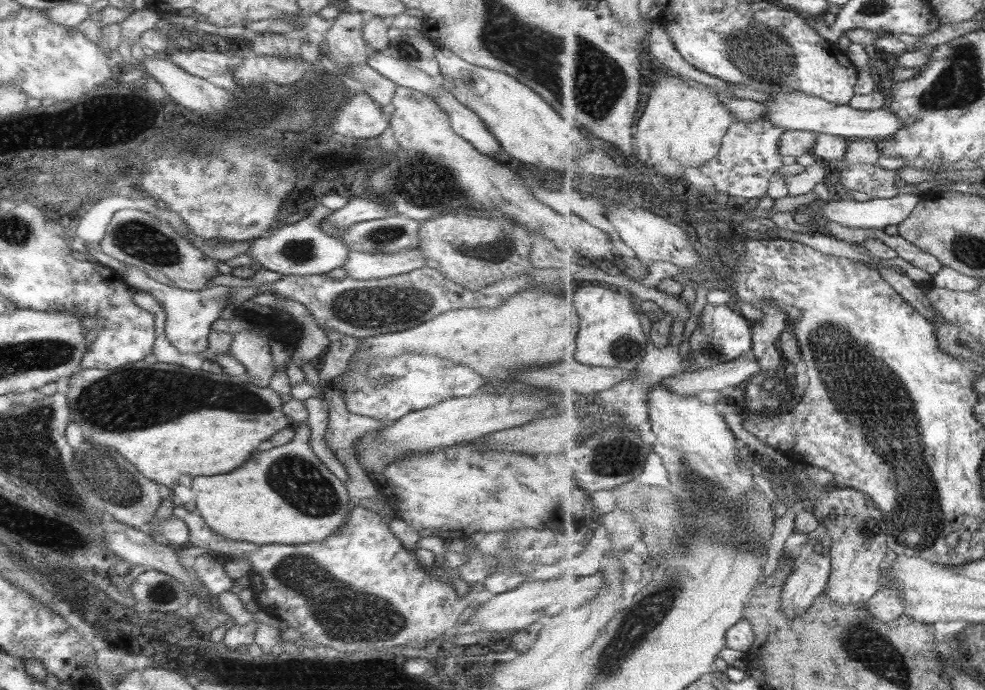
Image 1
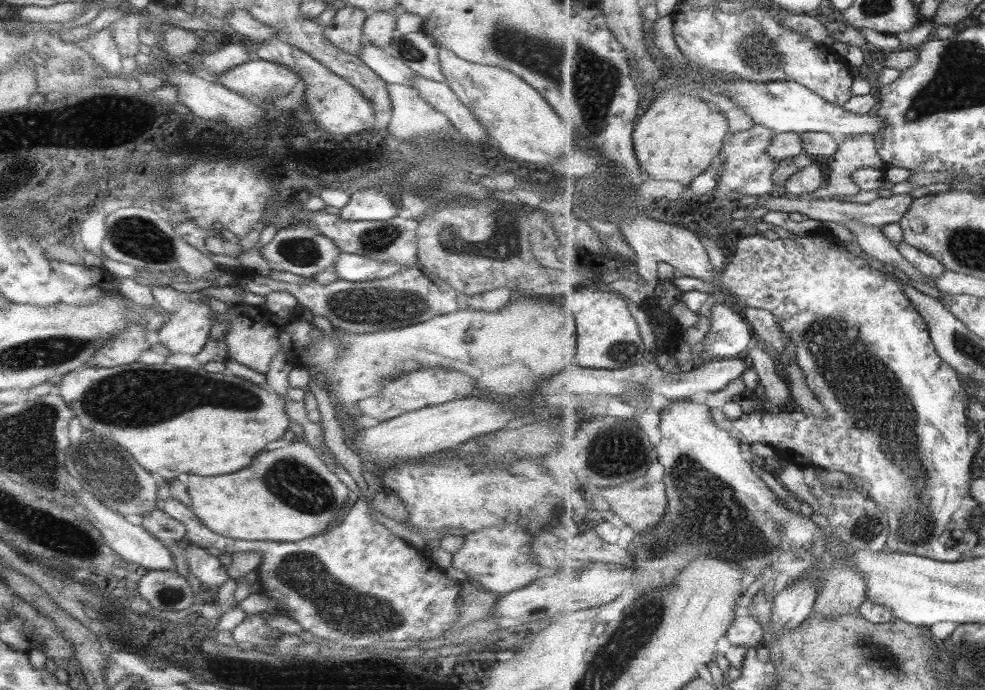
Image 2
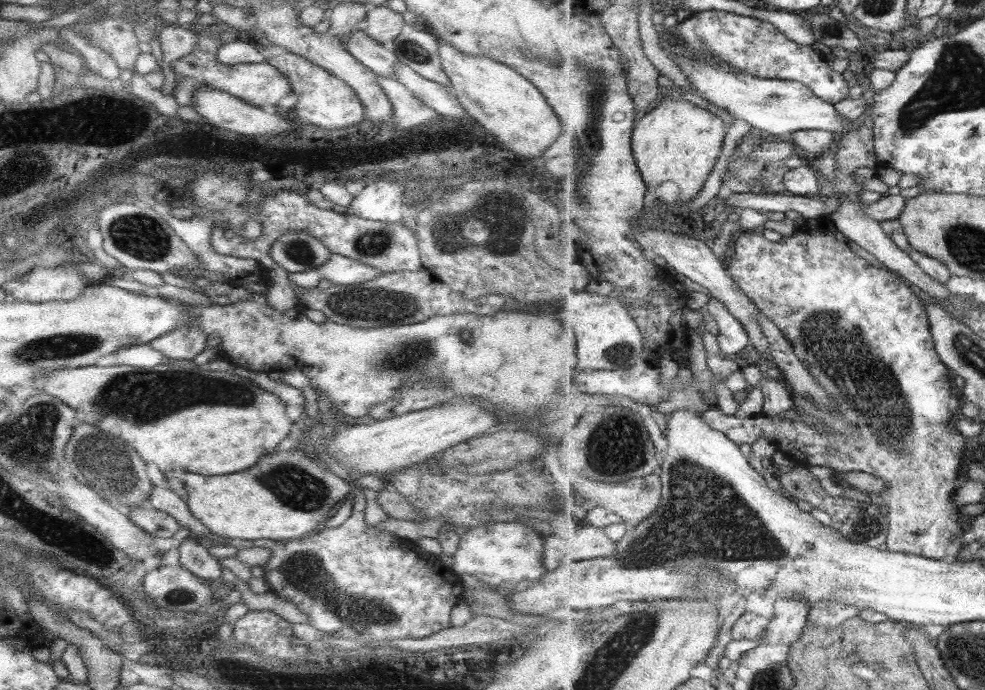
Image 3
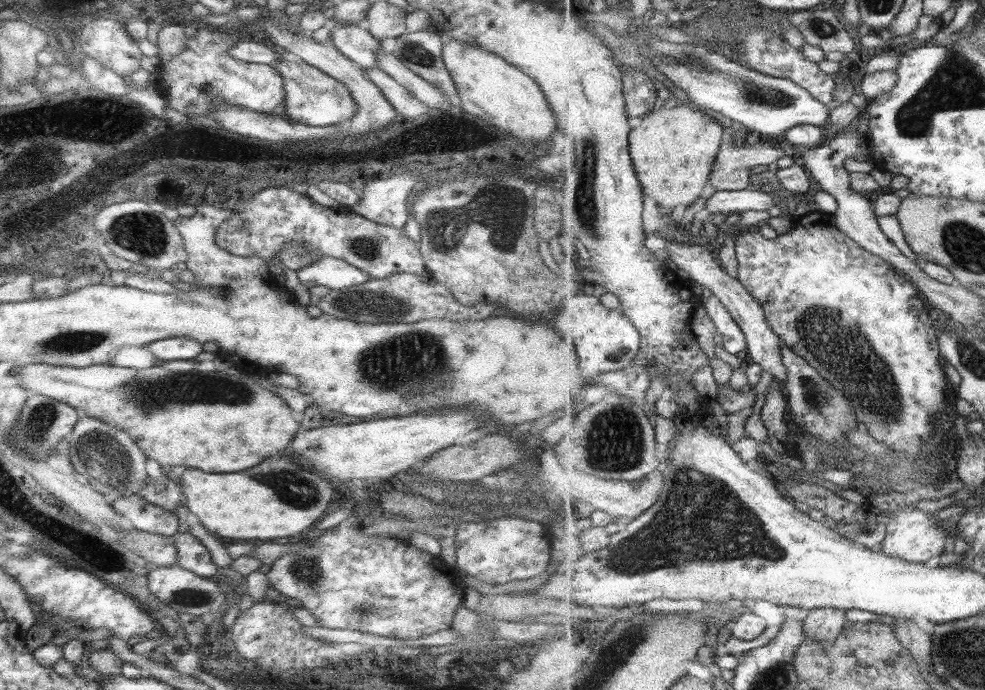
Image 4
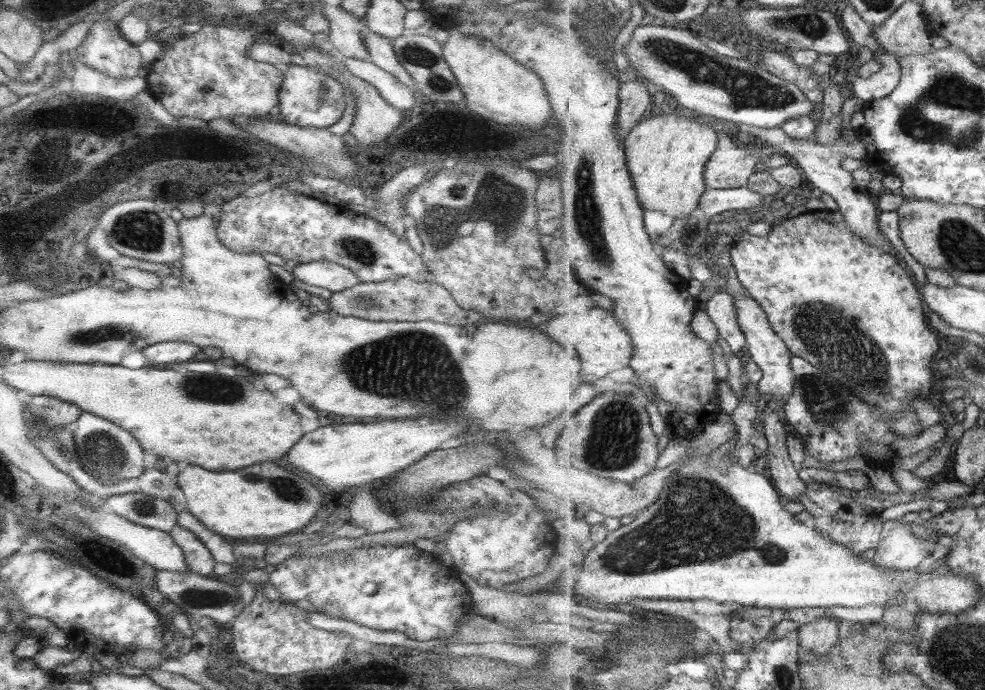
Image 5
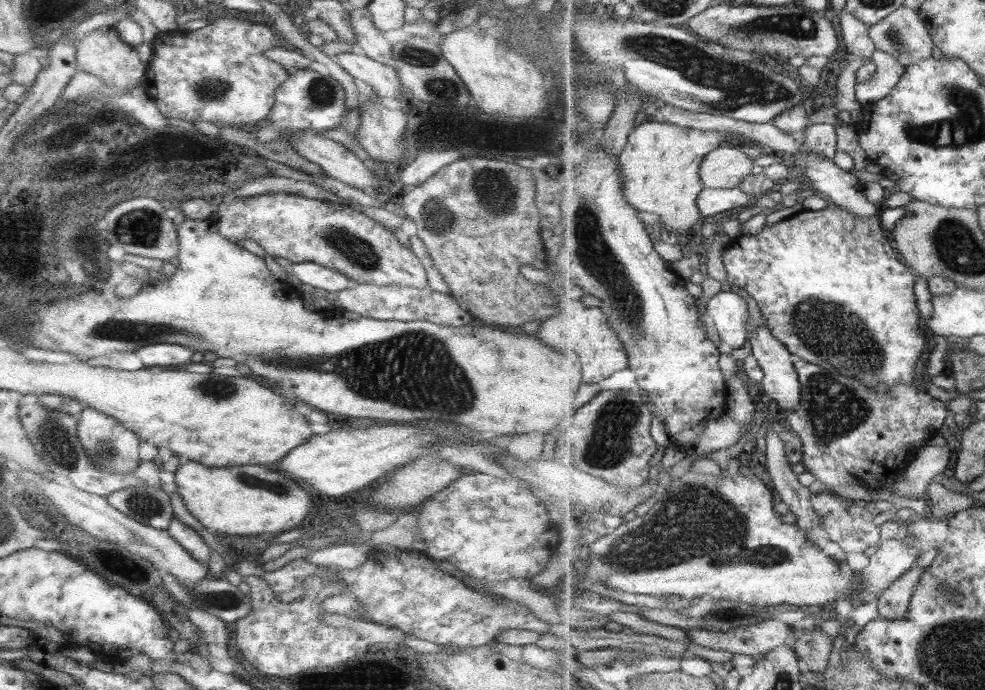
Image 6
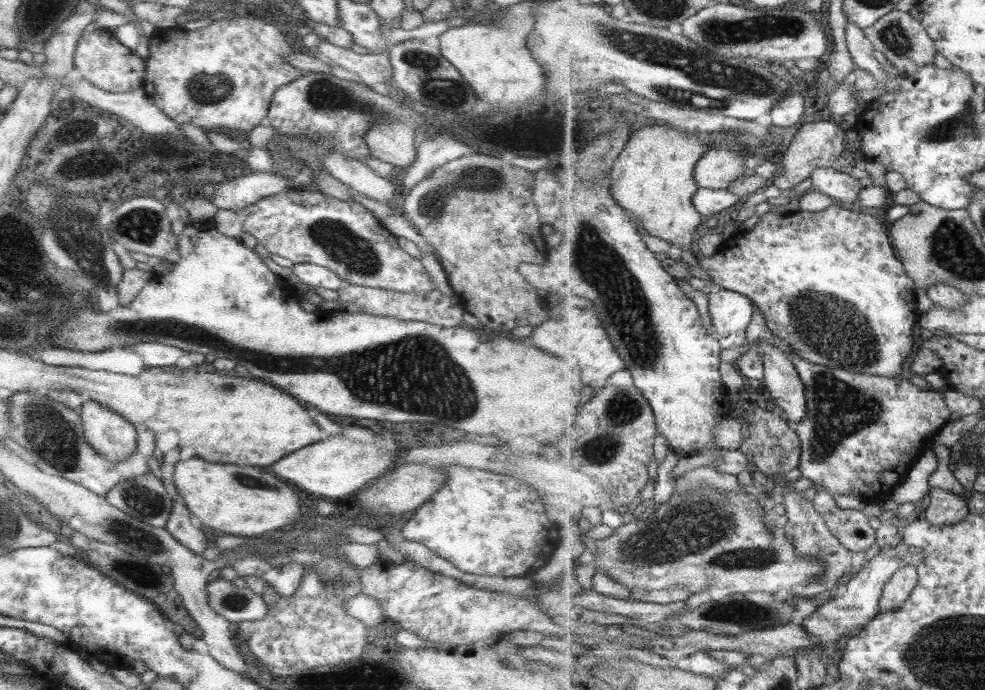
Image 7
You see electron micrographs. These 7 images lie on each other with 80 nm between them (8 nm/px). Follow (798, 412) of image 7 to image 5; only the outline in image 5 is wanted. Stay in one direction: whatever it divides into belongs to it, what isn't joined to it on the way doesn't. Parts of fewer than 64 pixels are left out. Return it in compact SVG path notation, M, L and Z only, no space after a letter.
M749 292L743 295L731 295L736 298L738 306L738 321L748 339L746 347L750 358L764 371L764 377L757 383L759 393L771 394L785 402L791 398L795 388L796 374L791 366L791 352L784 340L771 328L770 320L763 307L751 297Z

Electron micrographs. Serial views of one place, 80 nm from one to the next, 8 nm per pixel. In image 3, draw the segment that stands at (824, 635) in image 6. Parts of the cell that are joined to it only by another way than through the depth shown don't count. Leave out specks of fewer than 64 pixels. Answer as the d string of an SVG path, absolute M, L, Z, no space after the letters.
M825 600L810 608L808 620L824 628L837 628L846 620L857 616L859 611L856 606Z

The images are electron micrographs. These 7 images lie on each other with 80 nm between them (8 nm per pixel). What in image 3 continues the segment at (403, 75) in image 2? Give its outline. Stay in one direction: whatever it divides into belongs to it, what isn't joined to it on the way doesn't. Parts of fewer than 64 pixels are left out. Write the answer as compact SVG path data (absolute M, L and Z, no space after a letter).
M363 31L345 37L342 40L342 48L375 76L394 78L392 68L397 63L396 56L376 40L365 36Z

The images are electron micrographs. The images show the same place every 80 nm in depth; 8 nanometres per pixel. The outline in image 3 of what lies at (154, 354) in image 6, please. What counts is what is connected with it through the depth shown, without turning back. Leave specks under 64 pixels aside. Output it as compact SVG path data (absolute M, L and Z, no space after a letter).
M182 324L173 332L148 342L148 346L158 351L165 360L196 360L206 348L206 336L198 326Z

